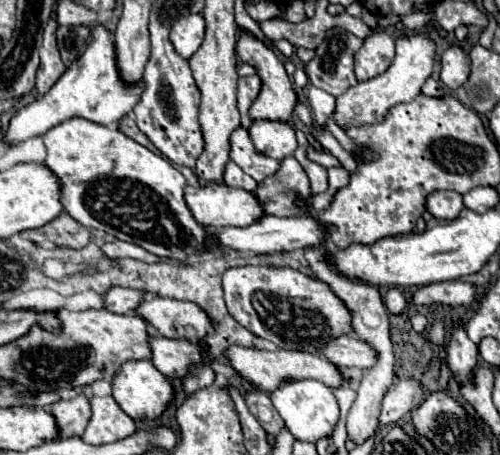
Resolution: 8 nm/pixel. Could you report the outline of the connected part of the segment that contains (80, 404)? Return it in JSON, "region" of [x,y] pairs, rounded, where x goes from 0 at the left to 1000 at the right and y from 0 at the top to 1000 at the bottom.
{"region":[[[160,864],[148,877],[136,881],[116,881],[104,890],[104,908],[116,925],[120,943],[120,965],[164,956],[164,943],[172,943],[180,925],[180,881],[172,877],[168,864]]]}

